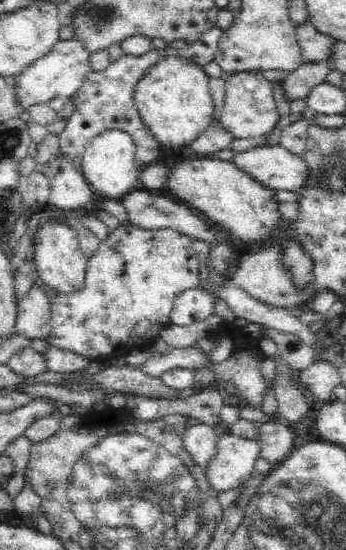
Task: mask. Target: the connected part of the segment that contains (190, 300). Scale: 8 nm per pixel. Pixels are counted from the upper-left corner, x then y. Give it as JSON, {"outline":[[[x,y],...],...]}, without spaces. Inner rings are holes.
{"outline":[[[196,287],[180,292],[176,297],[171,322],[178,326],[190,326],[212,315],[214,315],[214,298],[206,290]]]}

